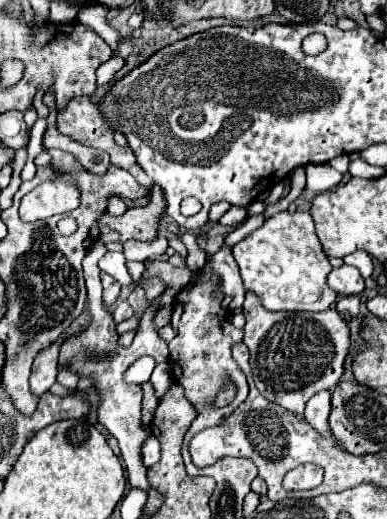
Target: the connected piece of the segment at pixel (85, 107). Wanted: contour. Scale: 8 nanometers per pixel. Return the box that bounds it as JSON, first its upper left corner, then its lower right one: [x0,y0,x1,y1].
[57,97,153,187]

